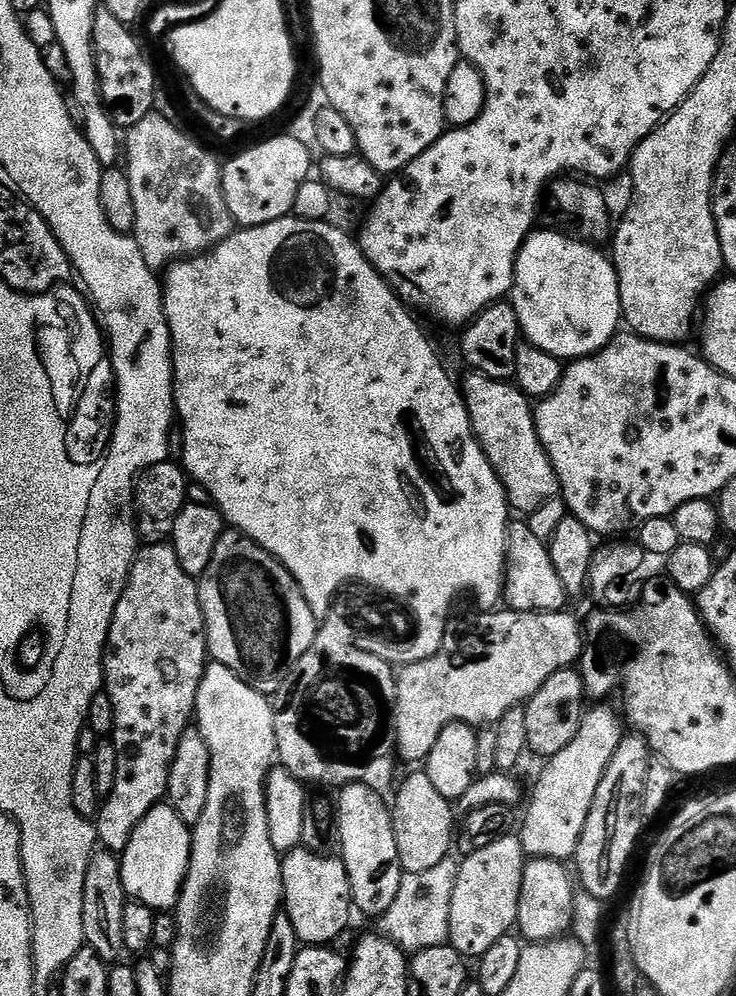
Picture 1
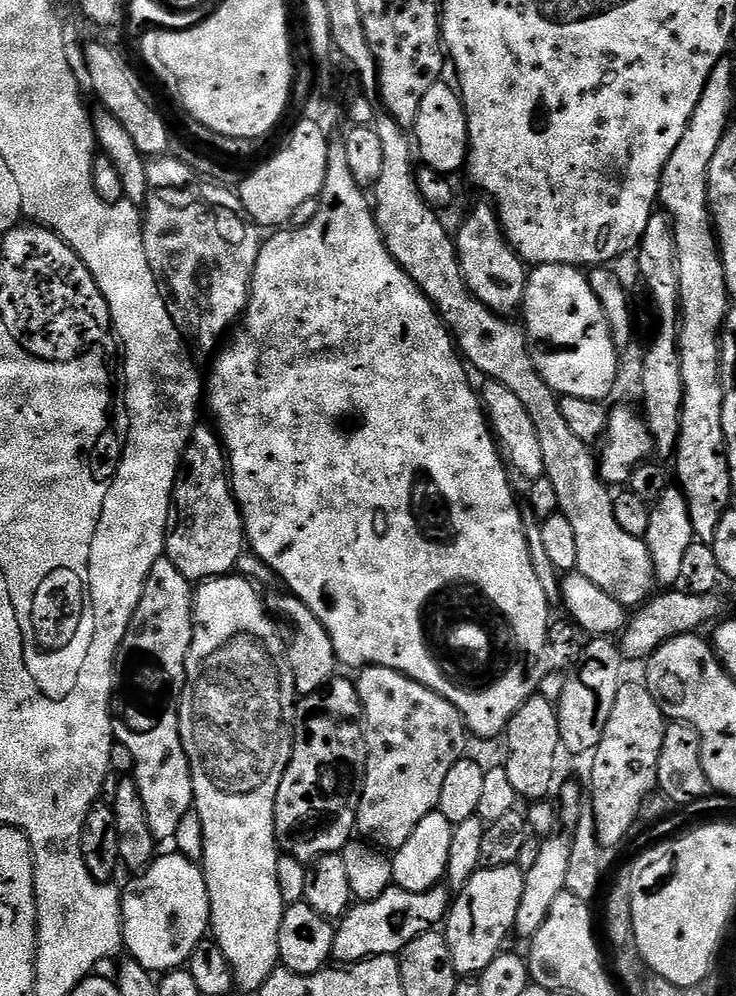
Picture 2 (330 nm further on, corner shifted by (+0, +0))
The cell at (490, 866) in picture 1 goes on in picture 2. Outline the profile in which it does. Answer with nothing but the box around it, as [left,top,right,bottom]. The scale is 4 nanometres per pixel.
[446,864,524,977]

